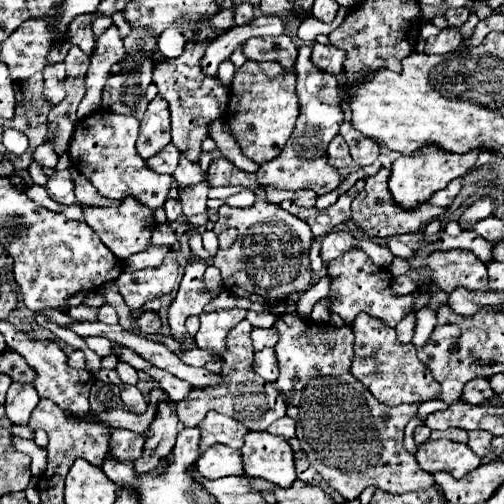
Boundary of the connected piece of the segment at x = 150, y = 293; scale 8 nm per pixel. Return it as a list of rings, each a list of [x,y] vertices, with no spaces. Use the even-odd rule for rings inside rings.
[[[171,250],[163,264],[157,268],[121,272],[121,276],[115,280],[115,286],[125,298],[125,304],[135,310],[149,300],[171,294],[177,288],[177,278],[179,278],[179,256],[175,250]]]

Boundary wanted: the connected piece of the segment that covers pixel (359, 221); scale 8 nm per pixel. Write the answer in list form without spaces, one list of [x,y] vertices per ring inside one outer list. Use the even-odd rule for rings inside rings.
[[[383,168],[379,170],[377,176],[367,178],[365,188],[357,194],[357,198],[351,204],[351,220],[367,234],[367,236],[379,236],[379,238],[391,238],[391,236],[399,236],[399,234],[409,234],[409,232],[419,232],[419,228],[423,228],[425,224],[429,224],[431,220],[439,218],[445,208],[433,206],[433,204],[421,204],[421,208],[417,208],[417,212],[401,212],[401,208],[397,208],[397,204],[393,204],[391,196],[389,196],[389,188],[387,188],[387,180],[389,180],[389,172]]]

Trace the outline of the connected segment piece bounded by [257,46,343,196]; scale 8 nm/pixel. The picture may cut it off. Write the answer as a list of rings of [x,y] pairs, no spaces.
[[[309,46],[299,48],[295,68],[297,68],[297,96],[301,104],[301,114],[297,118],[295,130],[287,140],[285,148],[277,158],[261,164],[257,172],[257,180],[261,180],[261,184],[285,188],[285,190],[309,188],[321,196],[321,194],[333,192],[341,184],[339,170],[335,170],[327,160],[327,146],[339,134],[339,126],[343,124],[339,82],[337,82],[337,76],[329,76],[313,66]]]

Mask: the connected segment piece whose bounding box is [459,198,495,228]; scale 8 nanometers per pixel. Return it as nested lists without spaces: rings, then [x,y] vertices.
[[[481,198],[481,200],[475,202],[471,208],[467,208],[467,212],[459,218],[459,224],[461,224],[463,228],[469,228],[469,226],[473,226],[475,222],[491,216],[493,208],[495,208],[495,200],[493,200],[493,198]]]

